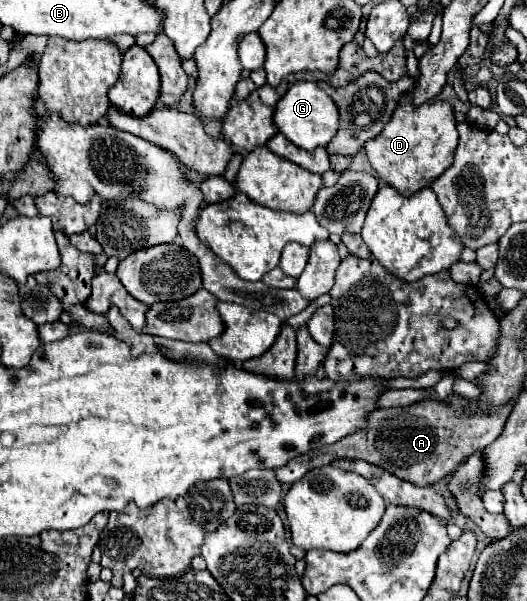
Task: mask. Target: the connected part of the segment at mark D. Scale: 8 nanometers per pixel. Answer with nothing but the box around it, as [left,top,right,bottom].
[364,98,458,196]

